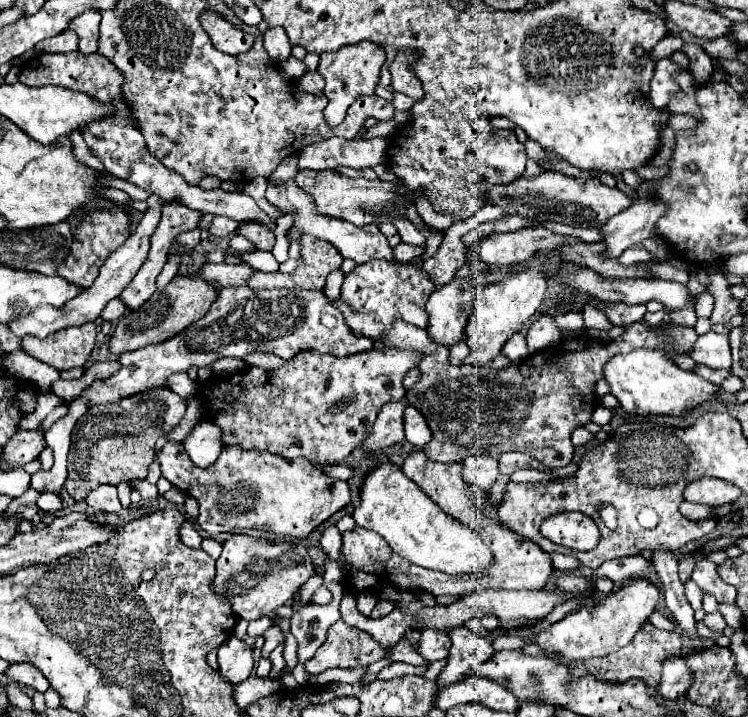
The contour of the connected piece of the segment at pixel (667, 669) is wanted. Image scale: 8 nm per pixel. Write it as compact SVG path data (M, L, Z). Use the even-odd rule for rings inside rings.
M671 658L663 664L663 678L659 684L659 694L667 700L675 700L687 692L691 686L691 672L685 664L685 658Z

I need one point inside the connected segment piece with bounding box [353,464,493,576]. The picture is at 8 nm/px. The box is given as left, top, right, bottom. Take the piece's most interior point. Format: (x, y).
(414, 526)

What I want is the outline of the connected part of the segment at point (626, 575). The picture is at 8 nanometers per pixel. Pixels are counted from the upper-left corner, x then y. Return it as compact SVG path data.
M627 556L627 558L613 558L595 570L595 578L607 576L615 584L623 584L625 580L641 578L641 572L649 568L649 562L643 556Z

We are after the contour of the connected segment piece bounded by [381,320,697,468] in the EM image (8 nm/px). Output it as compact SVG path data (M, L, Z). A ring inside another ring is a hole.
M403 320L395 322L387 334L381 338L391 348L401 350L417 350L423 352L423 358L419 362L421 378L413 384L411 390L407 390L407 400L413 408L417 408L423 418L427 420L433 436L427 446L423 446L425 454L431 454L429 458L435 462L461 462L473 454L483 454L497 458L503 452L525 452L533 458L537 458L541 464L559 468L567 466L573 458L573 444L571 444L571 432L579 426L585 426L591 422L593 410L599 406L599 398L595 394L597 380L603 378L603 366L615 356L615 354L627 354L637 348L651 348L651 350L669 350L673 354L691 354L693 344L697 342L695 328L687 326L673 326L673 324L657 324L649 326L645 320L625 326L625 334L621 334L615 340L603 342L595 340L591 336L575 336L575 340L563 340L555 346L547 346L533 354L533 372L527 366L521 364L509 364L507 368L493 370L493 368L477 368L469 364L451 366L449 364L449 352L445 346L439 346L427 338L427 330L411 326ZM661 328L661 338L655 334L655 330Z

